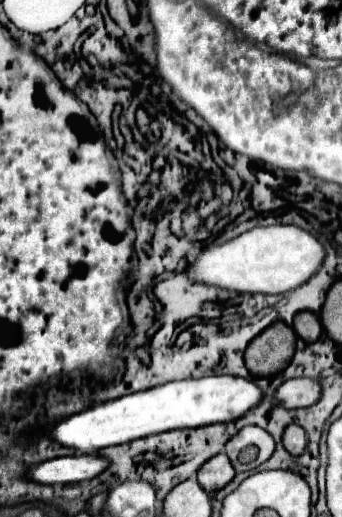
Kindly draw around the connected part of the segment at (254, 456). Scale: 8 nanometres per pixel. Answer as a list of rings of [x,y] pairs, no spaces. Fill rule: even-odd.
[[[244,426],[226,444],[226,454],[238,472],[250,472],[266,462],[274,454],[274,448],[274,438],[266,430],[258,426]]]

